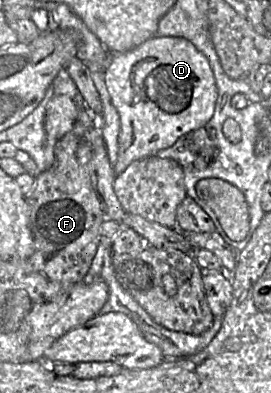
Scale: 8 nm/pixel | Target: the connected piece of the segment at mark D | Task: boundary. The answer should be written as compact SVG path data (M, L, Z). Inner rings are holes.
M155 36L130 51L124 53L115 53L115 55L112 56L108 61L108 65L104 72L104 80L112 103L116 108L120 118L118 158L116 163L113 164L116 176L124 172L132 162L150 156L156 156L158 151L171 147L181 136L205 126L214 114L217 100L217 86L212 68L205 55L200 52L190 41L184 38Z

